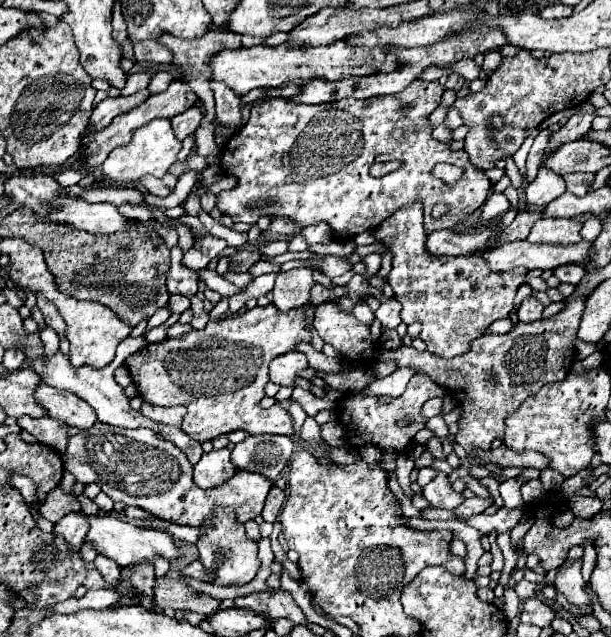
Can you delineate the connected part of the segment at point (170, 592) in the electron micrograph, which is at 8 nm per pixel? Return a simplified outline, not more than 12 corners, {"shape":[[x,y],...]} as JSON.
{"shape":[[155,579],[153,611],[189,609],[205,617],[219,601],[195,593],[185,581]]}

